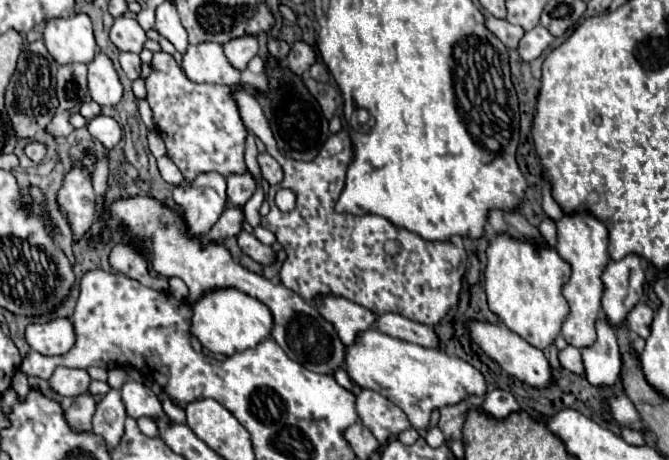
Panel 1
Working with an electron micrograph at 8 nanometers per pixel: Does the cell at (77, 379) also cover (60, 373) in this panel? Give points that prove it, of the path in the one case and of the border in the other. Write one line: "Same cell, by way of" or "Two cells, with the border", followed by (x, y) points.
Same cell, by way of (68, 382)

